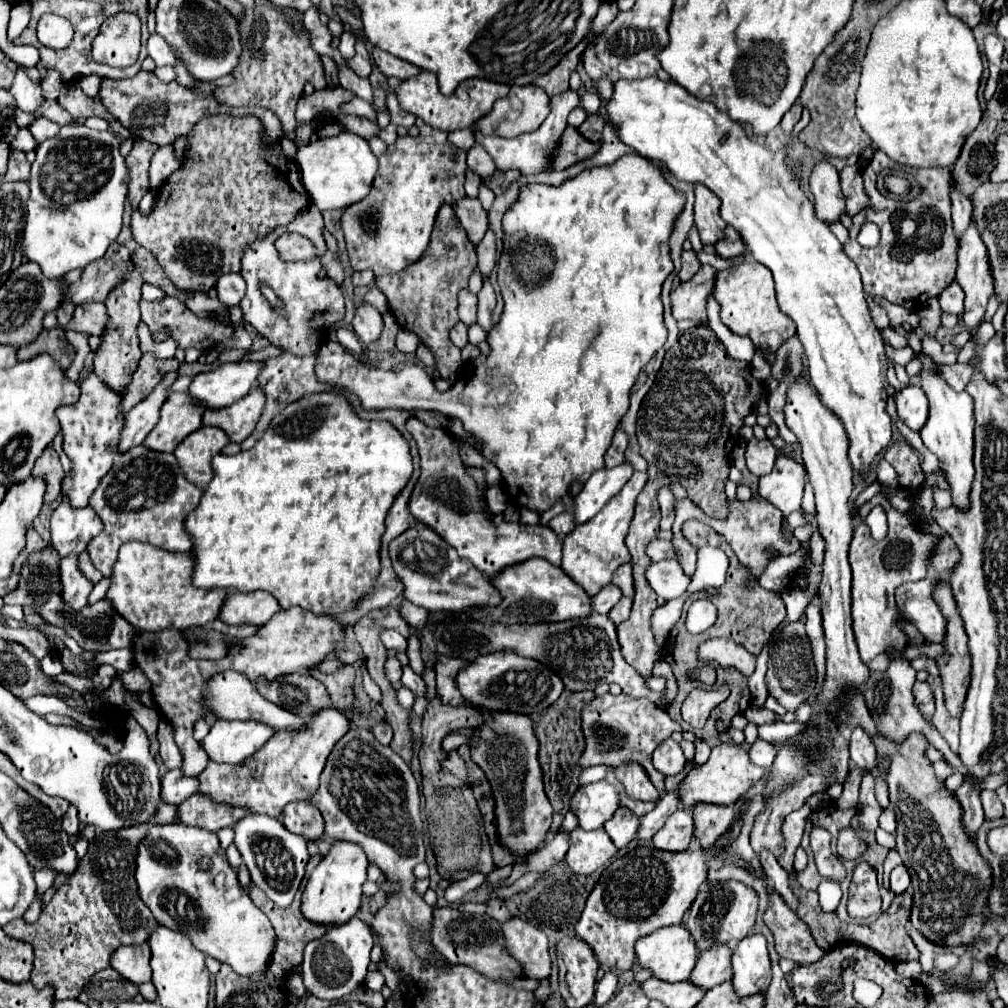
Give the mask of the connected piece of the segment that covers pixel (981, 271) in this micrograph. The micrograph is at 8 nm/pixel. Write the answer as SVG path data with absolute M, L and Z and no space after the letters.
M970 224L970 228L966 230L966 234L960 240L960 250L958 250L958 272L956 272L956 282L962 286L966 298L964 298L964 314L962 314L962 322L970 332L970 338L976 340L976 332L978 326L982 322L982 316L986 312L986 304L988 298L994 294L994 280L992 280L992 272L990 272L990 264L988 264L988 256L986 256L986 246L980 240L980 234L976 230L974 224Z

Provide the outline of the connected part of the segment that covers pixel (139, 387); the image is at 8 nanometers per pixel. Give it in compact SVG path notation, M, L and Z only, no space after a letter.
M144 354L138 364L138 370L132 374L130 386L126 386L126 390L122 390L120 394L120 410L128 412L130 408L134 408L154 390L154 386L162 380L166 372L176 372L176 370L178 370L176 358L158 360L152 354Z

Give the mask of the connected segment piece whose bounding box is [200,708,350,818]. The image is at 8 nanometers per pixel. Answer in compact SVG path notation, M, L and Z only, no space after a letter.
M328 708L322 710L322 714L316 714L310 718L310 726L306 726L300 732L286 732L286 730L278 730L274 732L274 736L258 750L258 754L246 758L248 764L238 764L238 766L230 766L230 764L216 764L216 762L208 762L206 772L200 774L200 792L208 794L214 802L218 804L230 804L230 806L240 806L250 810L252 814L268 814L278 818L284 810L284 806L288 802L294 800L306 800L314 794L314 790L318 790L318 778L324 770L326 758L330 756L334 744L350 730L350 720L346 716L342 716L338 710Z

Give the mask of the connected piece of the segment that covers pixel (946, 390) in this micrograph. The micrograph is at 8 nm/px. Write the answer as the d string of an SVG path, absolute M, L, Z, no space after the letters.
M926 360L920 374L920 386L930 402L930 418L926 426L920 430L924 446L938 456L940 468L946 472L946 480L950 484L952 506L958 512L966 512L970 508L970 490L974 480L974 464L972 464L972 448L974 448L974 402L966 392L954 392L938 374L926 372Z

